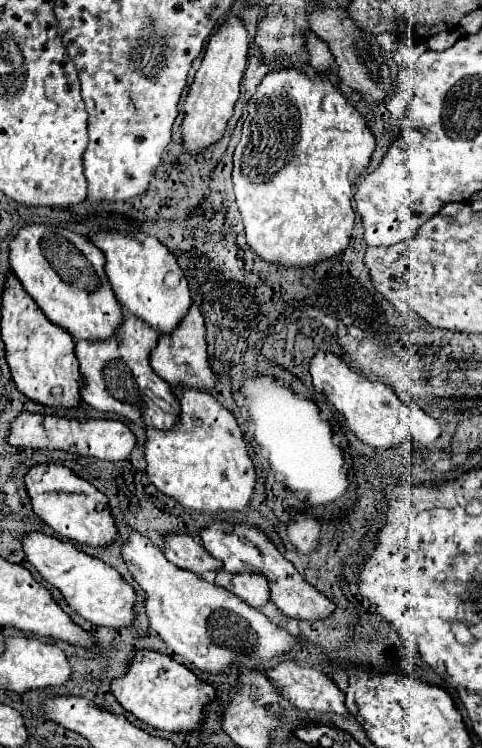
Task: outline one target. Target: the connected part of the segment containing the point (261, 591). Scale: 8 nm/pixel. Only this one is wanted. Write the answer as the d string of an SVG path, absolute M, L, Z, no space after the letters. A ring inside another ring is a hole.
M218 571L216 573L216 585L228 589L230 593L238 595L242 601L248 605L262 609L270 601L270 587L264 575L258 573L228 573L228 571Z

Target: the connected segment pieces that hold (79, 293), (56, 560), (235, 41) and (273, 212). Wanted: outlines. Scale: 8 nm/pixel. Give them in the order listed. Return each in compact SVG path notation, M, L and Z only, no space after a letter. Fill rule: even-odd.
M28 225L22 227L16 239L10 243L10 265L14 275L24 285L26 293L36 301L40 311L44 311L46 319L54 325L66 329L74 339L88 339L88 341L104 341L116 335L124 315L118 299L114 297L112 285L108 283L104 271L104 253L86 237L72 233L62 227L52 225Z
M30 533L24 537L24 553L36 571L54 587L58 587L68 601L68 605L80 613L84 619L100 627L130 629L136 623L136 591L130 587L116 569L108 567L104 561L90 557L74 547L70 541L60 541L44 533Z
M228 15L216 33L208 37L208 43L204 47L202 65L194 75L194 81L188 89L188 95L184 99L184 119L180 123L180 135L182 135L182 147L190 155L204 153L208 147L220 141L220 137L226 131L226 123L232 117L234 103L240 95L240 79L246 71L246 57L248 57L248 31L244 29L244 23L236 15Z
M282 69L268 73L252 99L248 101L242 139L234 151L234 195L242 213L246 241L252 251L286 269L314 267L350 245L354 227L352 183L368 169L374 153L374 137L364 117L346 101L338 85L328 77L308 77L300 69Z

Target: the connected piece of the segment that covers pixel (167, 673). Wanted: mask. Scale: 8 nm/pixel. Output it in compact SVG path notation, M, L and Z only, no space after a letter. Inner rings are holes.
M138 651L126 677L112 681L112 693L126 711L160 731L196 731L204 723L206 707L218 699L212 685L200 681L186 665L156 651Z

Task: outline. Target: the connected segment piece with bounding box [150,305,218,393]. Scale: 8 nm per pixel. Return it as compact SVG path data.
M196 305L188 311L188 315L180 321L180 325L170 335L160 335L158 347L150 355L150 367L156 375L160 375L174 389L198 389L210 393L218 383L218 373L212 369L208 359L206 345L206 325Z

